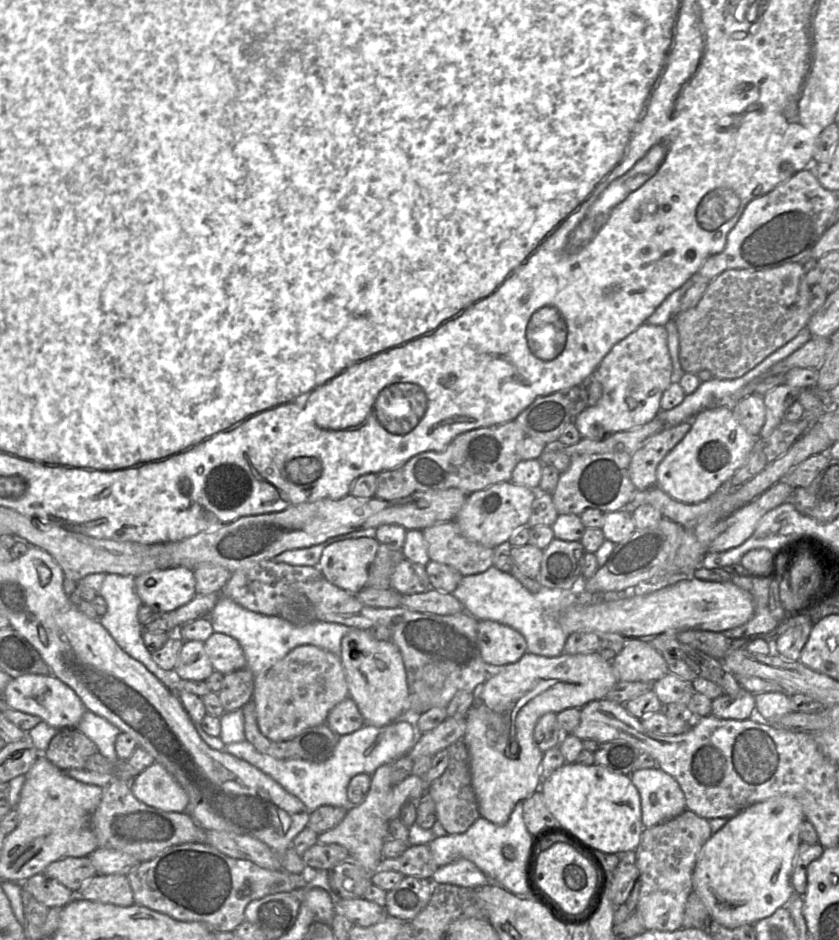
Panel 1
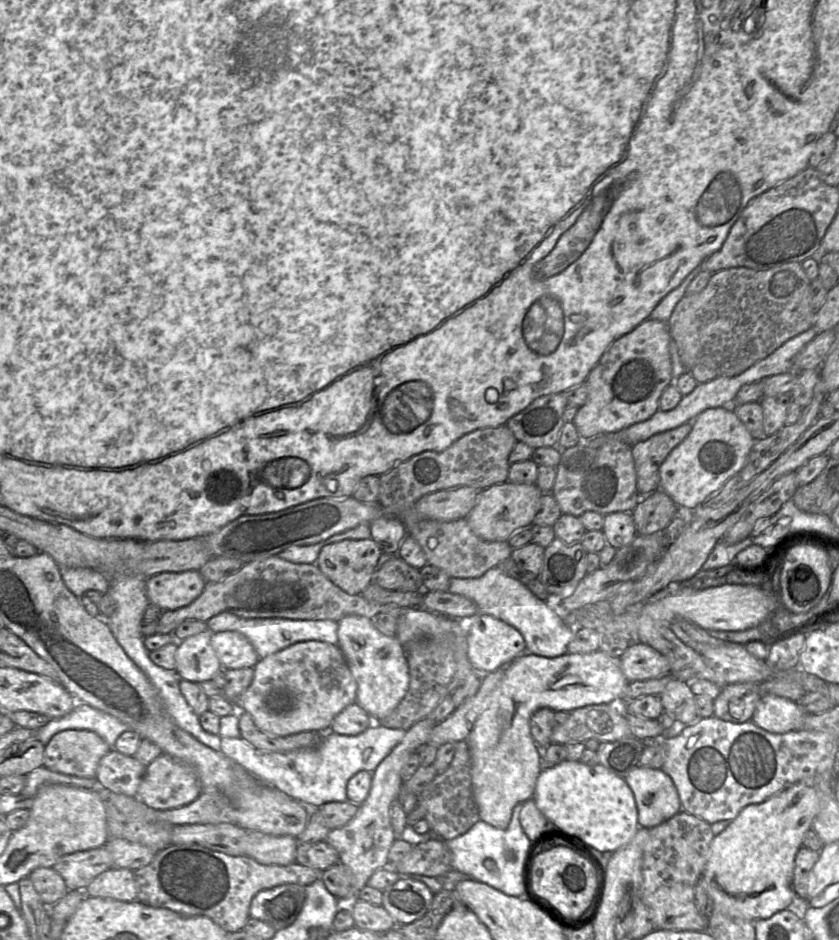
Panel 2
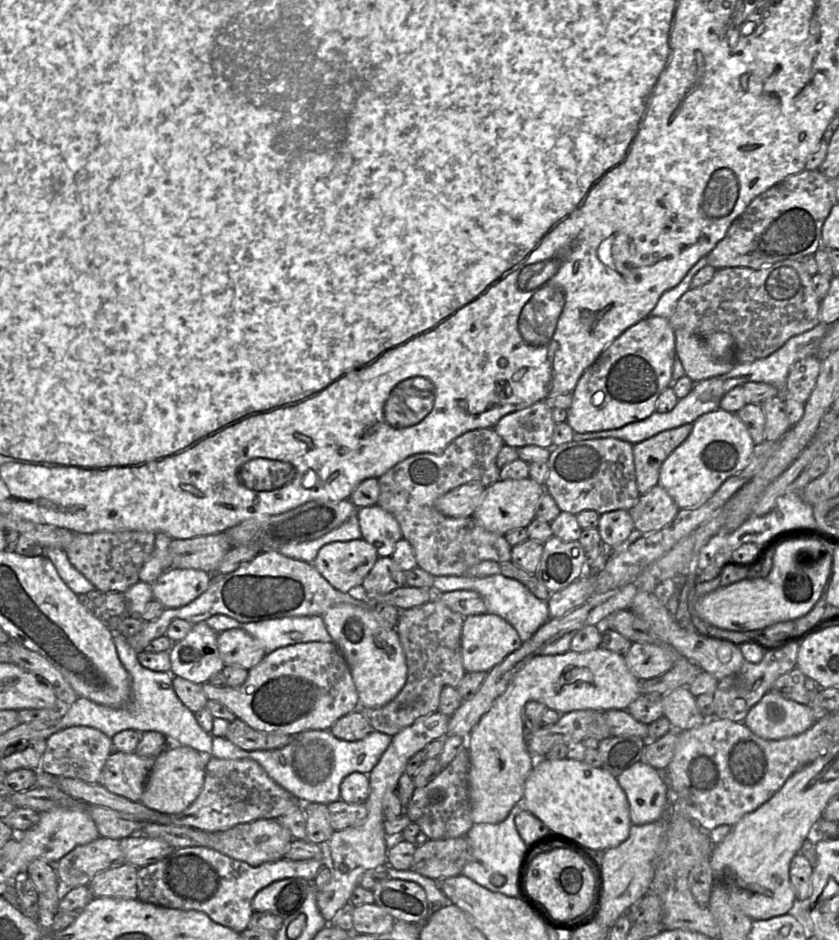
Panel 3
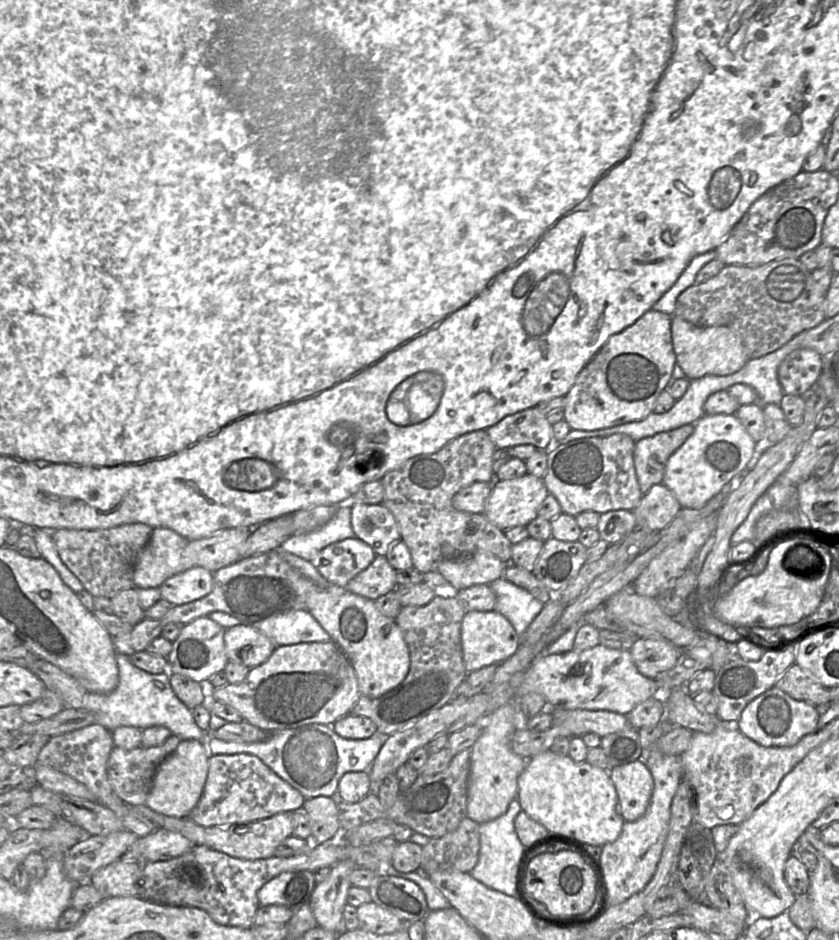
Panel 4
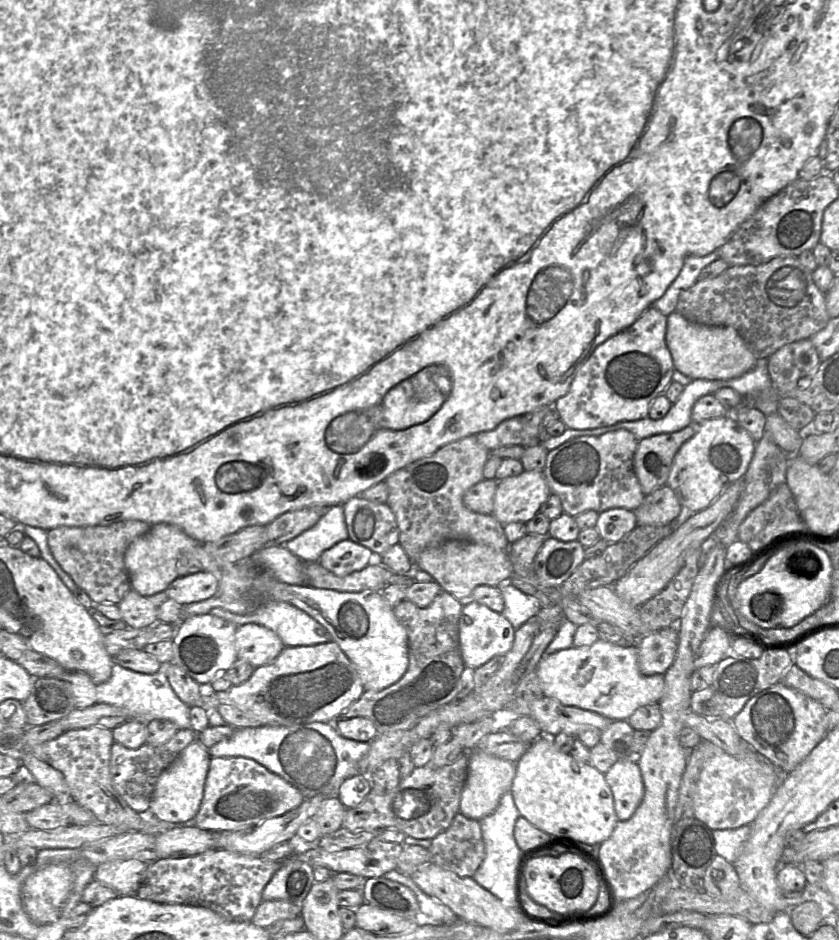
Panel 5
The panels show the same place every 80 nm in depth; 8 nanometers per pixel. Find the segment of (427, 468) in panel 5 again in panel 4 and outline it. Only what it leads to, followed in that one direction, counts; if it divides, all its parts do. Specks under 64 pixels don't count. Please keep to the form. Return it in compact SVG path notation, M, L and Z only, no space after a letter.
M485 430L472 431L455 438L433 454L410 458L398 468L386 473L380 480L384 487L382 504L394 515L400 529L400 539L409 548L413 568L420 573L434 571L437 564L445 559L466 557L477 552L488 553L506 564L511 564L512 543L504 531L493 525L483 513L459 511L452 505L452 498L460 489L475 482L494 482L492 456L495 450L496 446Z

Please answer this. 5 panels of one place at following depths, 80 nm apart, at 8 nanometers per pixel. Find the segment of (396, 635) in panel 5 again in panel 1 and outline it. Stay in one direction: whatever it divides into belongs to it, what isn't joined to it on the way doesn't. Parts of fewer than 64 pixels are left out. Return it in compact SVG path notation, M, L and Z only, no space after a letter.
M351 629L342 639L340 659L349 696L356 703L366 724L382 727L401 717L409 717L406 670L402 655L392 641L379 641L367 630Z

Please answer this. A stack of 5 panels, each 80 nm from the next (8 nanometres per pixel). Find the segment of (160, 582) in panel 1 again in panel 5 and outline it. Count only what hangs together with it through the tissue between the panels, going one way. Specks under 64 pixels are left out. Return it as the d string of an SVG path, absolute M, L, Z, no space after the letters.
M196 572L175 579L165 590L168 597L187 605L212 597L218 590L219 577L211 572Z

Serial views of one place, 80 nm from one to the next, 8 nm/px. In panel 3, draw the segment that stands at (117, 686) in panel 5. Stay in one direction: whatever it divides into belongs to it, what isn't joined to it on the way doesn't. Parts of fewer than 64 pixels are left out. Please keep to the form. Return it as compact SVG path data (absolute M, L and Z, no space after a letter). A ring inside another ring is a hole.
M116 632L114 642L119 660L131 679L131 694L128 703L119 708L111 708L80 697L71 706L64 708L64 714L60 719L63 728L92 727L111 739L124 730L136 730L140 733L156 731L167 737L168 746L189 746L204 756L210 757L213 736L198 725L194 713L177 697L172 685L172 675L169 672L155 672L143 667L137 657L139 652L129 645L125 637ZM160 683L166 684L167 688L161 688Z

